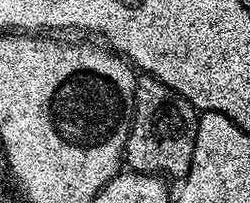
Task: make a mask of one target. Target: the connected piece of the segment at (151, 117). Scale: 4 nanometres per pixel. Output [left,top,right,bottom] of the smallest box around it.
[124,74,197,181]

